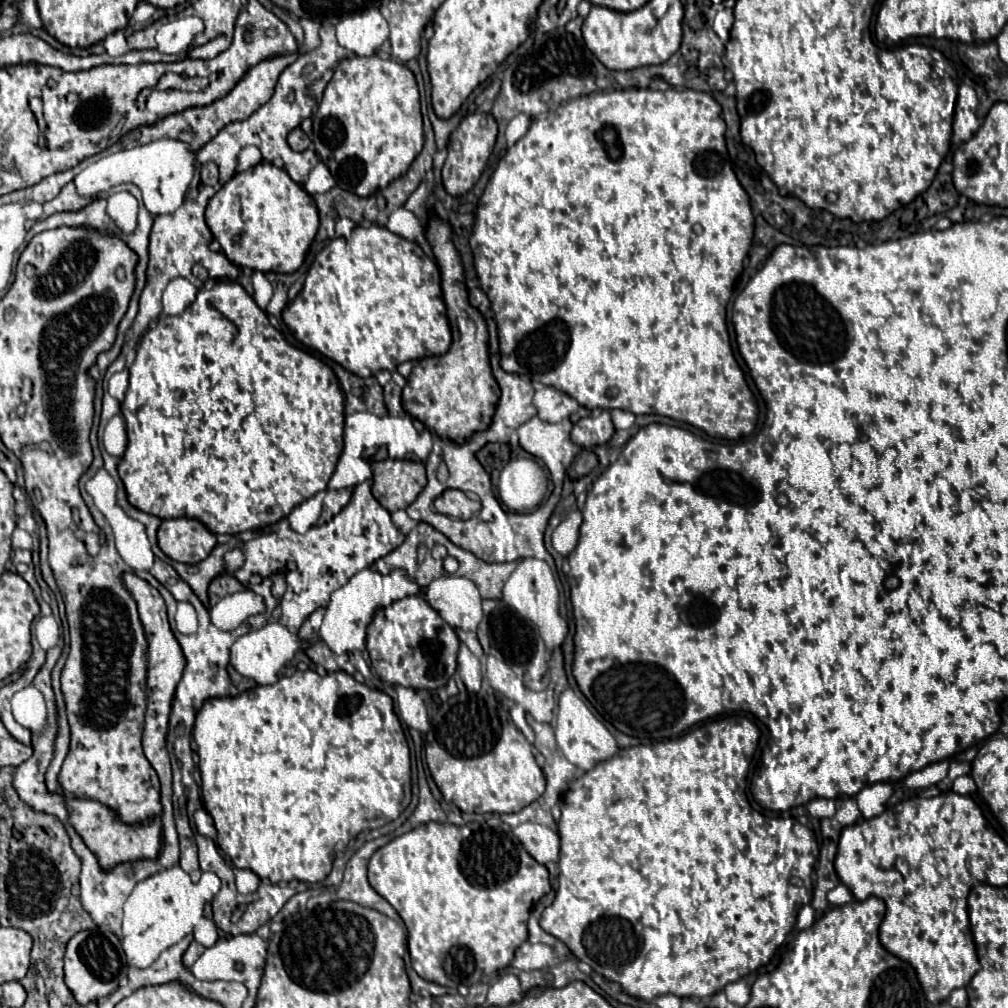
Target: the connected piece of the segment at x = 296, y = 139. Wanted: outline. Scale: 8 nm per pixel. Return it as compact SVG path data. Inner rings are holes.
M295 128L295 130L289 134L289 146L291 146L295 152L307 150L309 144L311 144L311 140L309 140L309 136L307 136L301 128Z

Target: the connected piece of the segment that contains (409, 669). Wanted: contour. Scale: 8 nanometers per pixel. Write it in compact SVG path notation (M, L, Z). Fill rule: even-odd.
M407 596L387 608L381 608L375 614L373 622L367 628L367 652L371 658L371 668L379 674L381 680L389 684L409 686L415 690L435 690L455 672L459 638L455 630L427 604L423 596ZM427 642L441 642L441 656L431 656L429 648L425 648ZM431 666L435 668L433 678Z

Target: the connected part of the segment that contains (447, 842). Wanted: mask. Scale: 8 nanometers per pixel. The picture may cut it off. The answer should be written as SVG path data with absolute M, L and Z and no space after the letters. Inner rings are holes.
M439 822L421 824L379 848L369 860L369 884L403 918L415 972L423 980L437 982L447 988L457 988L459 984L473 986L483 974L493 974L507 968L515 956L515 950L527 940L527 918L531 906L551 890L547 868L533 860L511 832L485 826L483 836L463 836L461 826ZM427 952L433 952L433 964L429 964ZM429 970L431 974L441 974L443 978L427 978Z

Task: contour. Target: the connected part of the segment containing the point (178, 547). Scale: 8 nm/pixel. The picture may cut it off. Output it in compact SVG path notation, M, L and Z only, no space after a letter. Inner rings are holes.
M191 518L163 520L157 538L161 550L171 560L187 564L205 560L217 544L217 536L207 530L205 524Z

